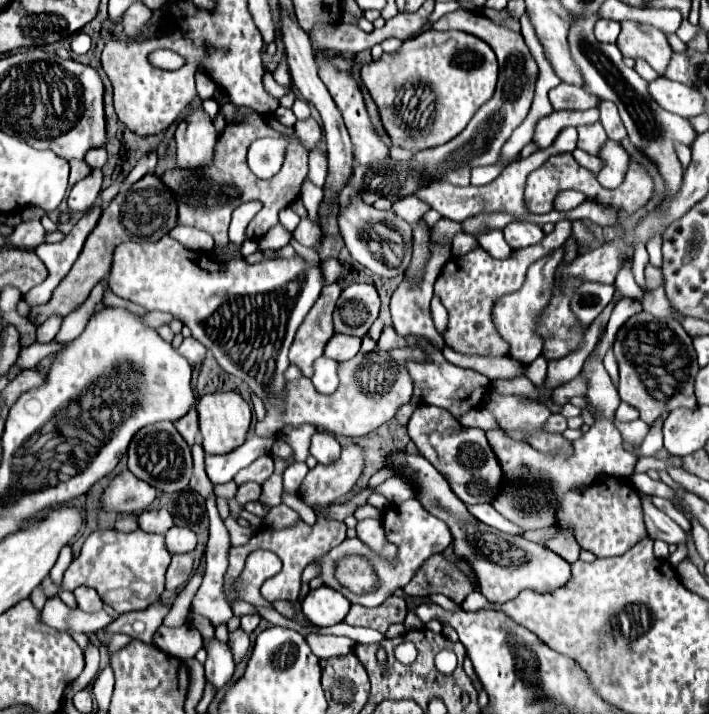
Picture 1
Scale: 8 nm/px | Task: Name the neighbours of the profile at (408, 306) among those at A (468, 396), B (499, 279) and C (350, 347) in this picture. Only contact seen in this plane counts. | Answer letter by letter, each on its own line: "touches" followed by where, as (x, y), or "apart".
A: touches (416, 336)
B: touches (438, 274)
C: apart

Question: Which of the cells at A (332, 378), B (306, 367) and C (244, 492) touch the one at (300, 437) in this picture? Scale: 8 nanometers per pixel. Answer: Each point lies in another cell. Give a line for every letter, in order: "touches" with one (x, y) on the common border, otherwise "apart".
A: apart
B: apart
C: apart

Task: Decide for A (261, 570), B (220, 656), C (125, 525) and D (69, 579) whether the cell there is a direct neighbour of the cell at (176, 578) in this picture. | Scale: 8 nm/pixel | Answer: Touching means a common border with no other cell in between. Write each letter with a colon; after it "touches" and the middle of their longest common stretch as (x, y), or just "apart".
A: apart
B: apart
C: apart
D: touches (166, 572)

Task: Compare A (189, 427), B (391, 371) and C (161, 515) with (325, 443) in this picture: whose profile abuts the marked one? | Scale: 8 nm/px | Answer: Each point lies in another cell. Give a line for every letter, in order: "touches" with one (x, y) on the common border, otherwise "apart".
A: apart
B: touches (329, 432)
C: apart

